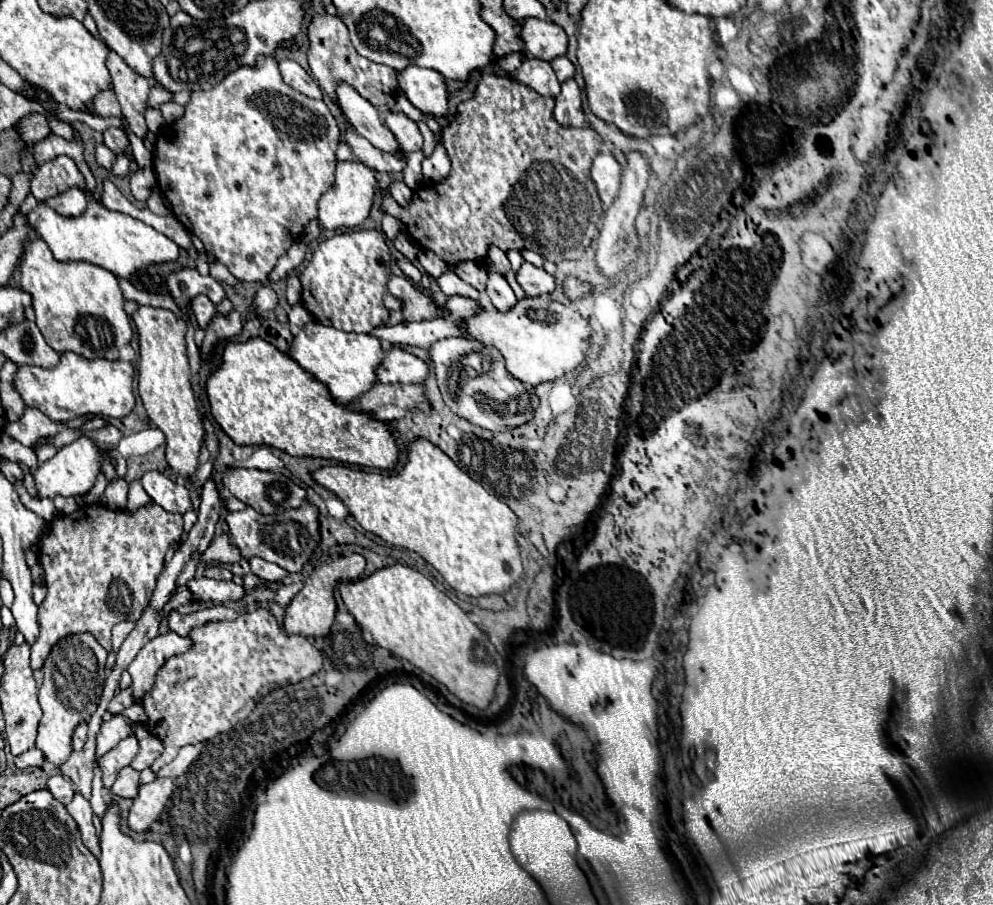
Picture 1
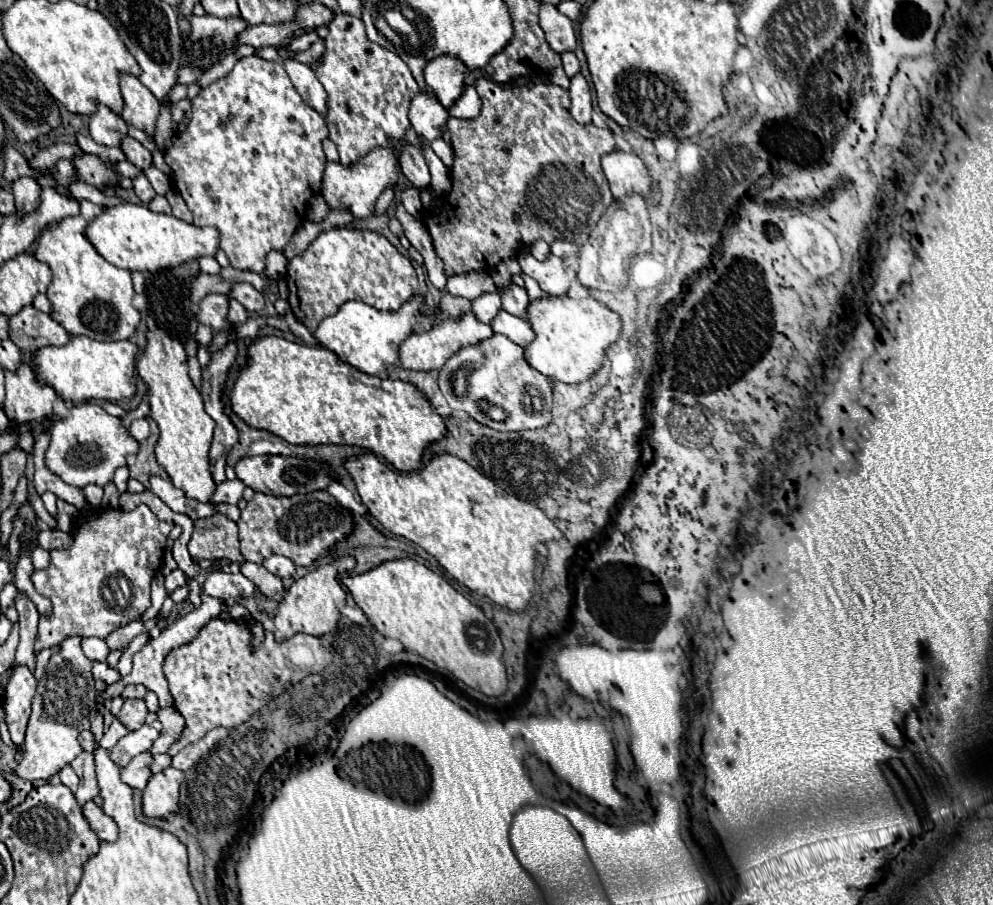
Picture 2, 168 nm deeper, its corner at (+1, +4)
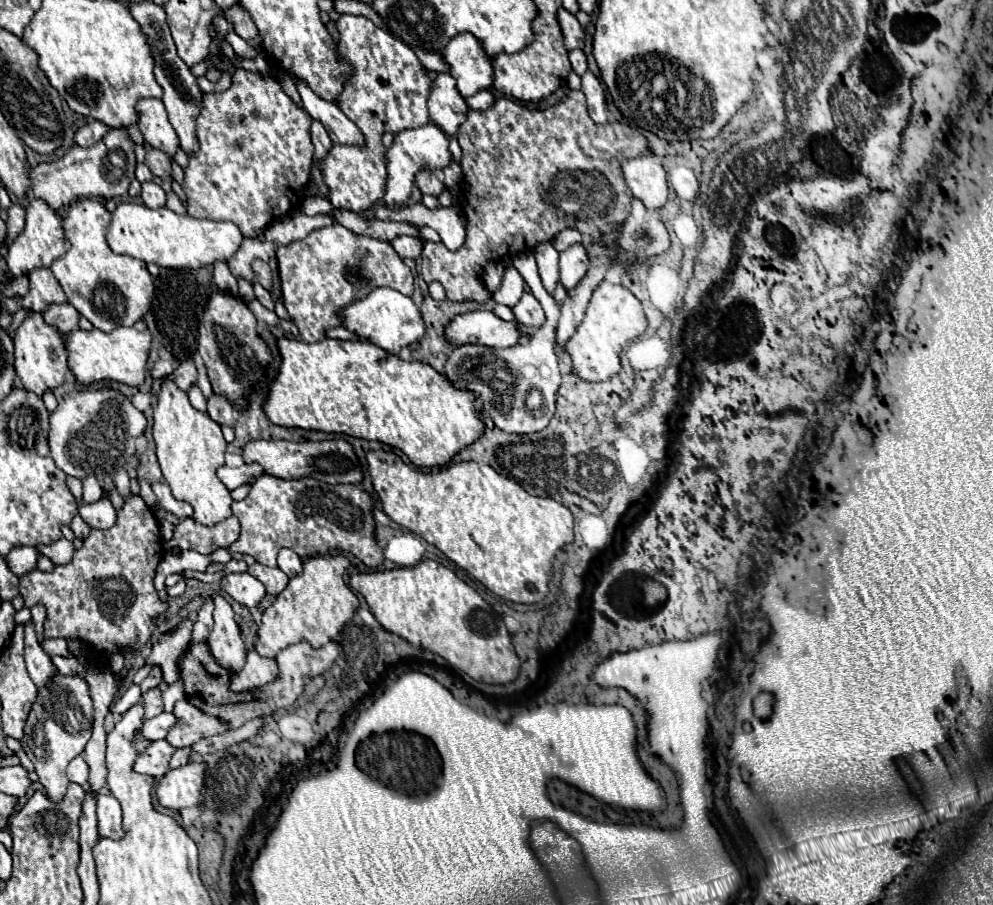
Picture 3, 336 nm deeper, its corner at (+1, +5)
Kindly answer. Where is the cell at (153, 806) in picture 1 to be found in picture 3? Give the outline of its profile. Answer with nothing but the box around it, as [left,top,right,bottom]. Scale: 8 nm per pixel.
[156,762,206,808]

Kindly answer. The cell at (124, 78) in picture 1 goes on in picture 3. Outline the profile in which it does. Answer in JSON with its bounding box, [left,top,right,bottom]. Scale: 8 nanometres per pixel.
[138,98,180,158]

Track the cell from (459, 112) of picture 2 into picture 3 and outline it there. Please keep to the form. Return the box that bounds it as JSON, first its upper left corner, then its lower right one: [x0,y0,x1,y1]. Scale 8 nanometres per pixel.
[468,90,496,110]

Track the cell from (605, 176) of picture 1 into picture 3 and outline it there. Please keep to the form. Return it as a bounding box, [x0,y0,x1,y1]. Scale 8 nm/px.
[622,154,668,210]

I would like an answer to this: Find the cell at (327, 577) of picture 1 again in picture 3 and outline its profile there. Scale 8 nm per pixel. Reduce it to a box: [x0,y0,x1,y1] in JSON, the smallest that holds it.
[256,556,358,658]

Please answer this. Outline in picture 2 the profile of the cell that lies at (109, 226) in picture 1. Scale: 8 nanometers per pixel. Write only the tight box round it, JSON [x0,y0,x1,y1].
[86,203,218,273]

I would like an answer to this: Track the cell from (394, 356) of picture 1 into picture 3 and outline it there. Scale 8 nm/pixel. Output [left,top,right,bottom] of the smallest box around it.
[446,310,522,348]

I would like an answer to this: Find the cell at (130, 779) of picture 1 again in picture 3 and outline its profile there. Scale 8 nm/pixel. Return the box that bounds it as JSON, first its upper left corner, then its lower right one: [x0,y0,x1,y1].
[134,740,176,778]

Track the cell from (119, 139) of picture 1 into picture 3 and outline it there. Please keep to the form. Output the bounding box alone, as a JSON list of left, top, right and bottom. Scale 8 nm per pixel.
[146,148,172,180]

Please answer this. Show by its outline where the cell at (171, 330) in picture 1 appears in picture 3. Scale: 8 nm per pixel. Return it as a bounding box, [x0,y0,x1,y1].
[154,380,232,526]

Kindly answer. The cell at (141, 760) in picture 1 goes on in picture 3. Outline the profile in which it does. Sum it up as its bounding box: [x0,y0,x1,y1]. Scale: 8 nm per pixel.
[166,700,230,748]

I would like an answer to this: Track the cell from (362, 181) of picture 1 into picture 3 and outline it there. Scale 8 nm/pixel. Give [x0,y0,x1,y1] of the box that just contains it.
[380,124,452,206]

